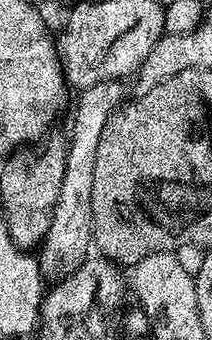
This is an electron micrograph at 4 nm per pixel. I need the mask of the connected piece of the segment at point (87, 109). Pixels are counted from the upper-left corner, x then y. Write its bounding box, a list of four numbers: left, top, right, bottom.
[37,79,129,276]

